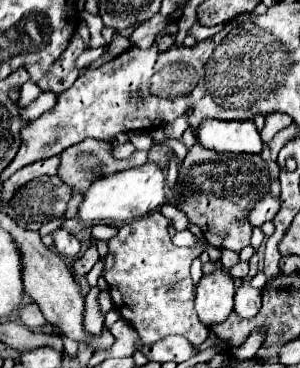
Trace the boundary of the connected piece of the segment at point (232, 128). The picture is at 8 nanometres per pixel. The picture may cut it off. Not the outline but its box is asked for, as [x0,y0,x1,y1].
[195,120,263,154]

